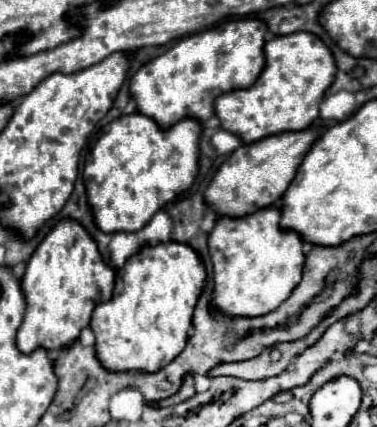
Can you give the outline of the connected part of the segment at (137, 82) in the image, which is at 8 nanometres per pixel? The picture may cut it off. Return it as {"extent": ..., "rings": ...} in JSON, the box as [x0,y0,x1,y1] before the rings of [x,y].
{"extent":[130,19,268,129],"rings":[[[230,19],[212,29],[178,39],[164,55],[142,65],[130,79],[130,97],[136,101],[136,111],[154,119],[160,129],[170,129],[182,119],[196,119],[204,123],[214,115],[214,99],[234,89],[250,87],[264,69],[264,35],[268,27],[260,19]]]}

